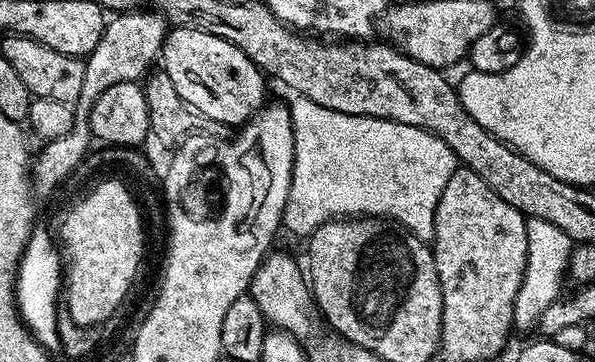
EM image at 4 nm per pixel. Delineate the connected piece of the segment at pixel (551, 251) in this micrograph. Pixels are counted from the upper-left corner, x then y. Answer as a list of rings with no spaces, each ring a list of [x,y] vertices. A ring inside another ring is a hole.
[[[526,219],[527,226],[527,266],[524,270],[523,282],[516,295],[513,307],[513,326],[519,333],[534,331],[539,318],[557,300],[562,293],[561,276],[568,271],[569,259],[572,256],[573,241],[559,227],[542,219]],[[561,290],[561,291],[560,291]]]

